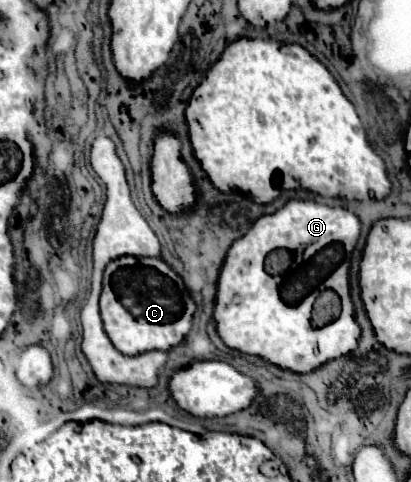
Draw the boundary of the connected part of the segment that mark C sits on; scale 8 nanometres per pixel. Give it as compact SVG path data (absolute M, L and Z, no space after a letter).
M118 257L104 271L104 283L102 283L102 295L100 295L100 317L104 323L106 335L110 337L112 345L120 353L138 355L152 349L170 351L168 347L176 347L186 339L192 327L194 311L196 311L196 303L190 297L188 289L184 287L180 275L172 271L172 267L170 267L170 275L164 275L164 273L160 275L158 271L140 265L136 257Z

